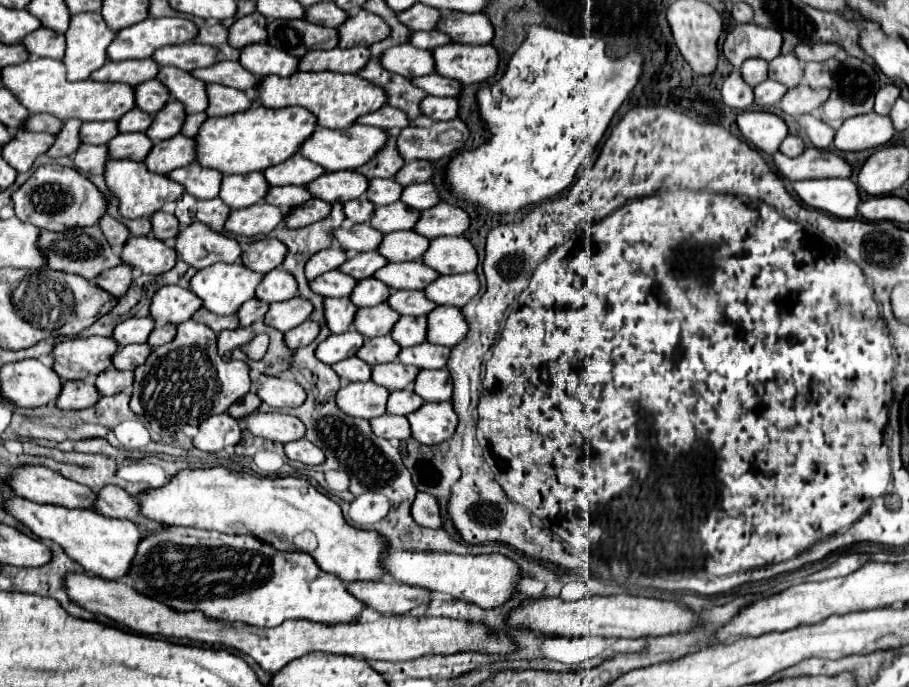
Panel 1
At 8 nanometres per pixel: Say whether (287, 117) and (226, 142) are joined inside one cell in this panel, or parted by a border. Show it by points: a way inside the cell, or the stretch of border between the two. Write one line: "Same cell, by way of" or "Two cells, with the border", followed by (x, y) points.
Same cell, by way of (270, 131), (236, 131)

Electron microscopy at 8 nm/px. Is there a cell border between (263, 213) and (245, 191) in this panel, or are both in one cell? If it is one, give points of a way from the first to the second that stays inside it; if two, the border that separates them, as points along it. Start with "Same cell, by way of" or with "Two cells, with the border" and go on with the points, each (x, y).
Two cells, with the border (232, 210), (248, 208), (249, 206), (253, 206), (253, 204), (258, 204), (259, 202), (265, 201)

